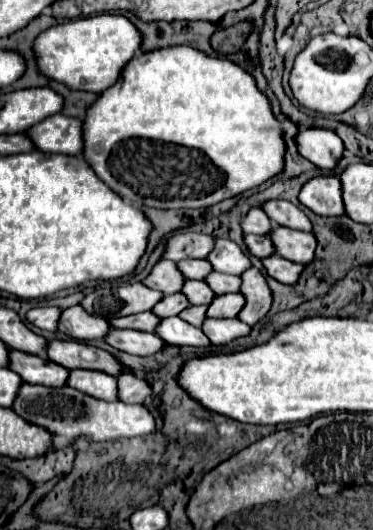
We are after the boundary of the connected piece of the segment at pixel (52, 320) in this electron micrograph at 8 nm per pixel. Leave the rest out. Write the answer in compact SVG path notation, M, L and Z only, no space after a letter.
M35 308L35 310L27 312L27 322L31 322L33 326L37 326L41 330L55 332L59 316L61 316L59 308Z

